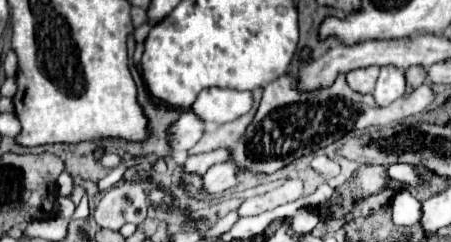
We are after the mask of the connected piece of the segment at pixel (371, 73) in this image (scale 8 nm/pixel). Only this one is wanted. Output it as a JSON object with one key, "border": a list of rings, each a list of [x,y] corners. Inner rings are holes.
{"border":[[[369,66],[363,70],[353,70],[351,74],[347,74],[347,84],[349,88],[353,88],[359,94],[371,94],[375,88],[379,76],[379,68],[377,66]]]}

